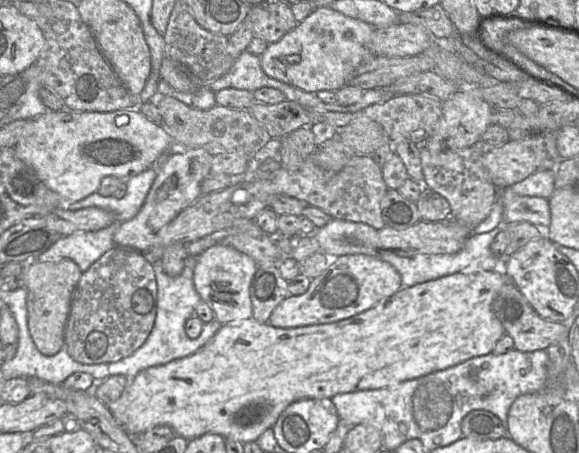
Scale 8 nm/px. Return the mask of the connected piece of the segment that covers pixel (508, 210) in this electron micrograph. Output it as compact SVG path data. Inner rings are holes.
M510 187L498 190L498 201L503 206L503 223L529 222L546 228L551 221L549 200L542 197L521 196Z

